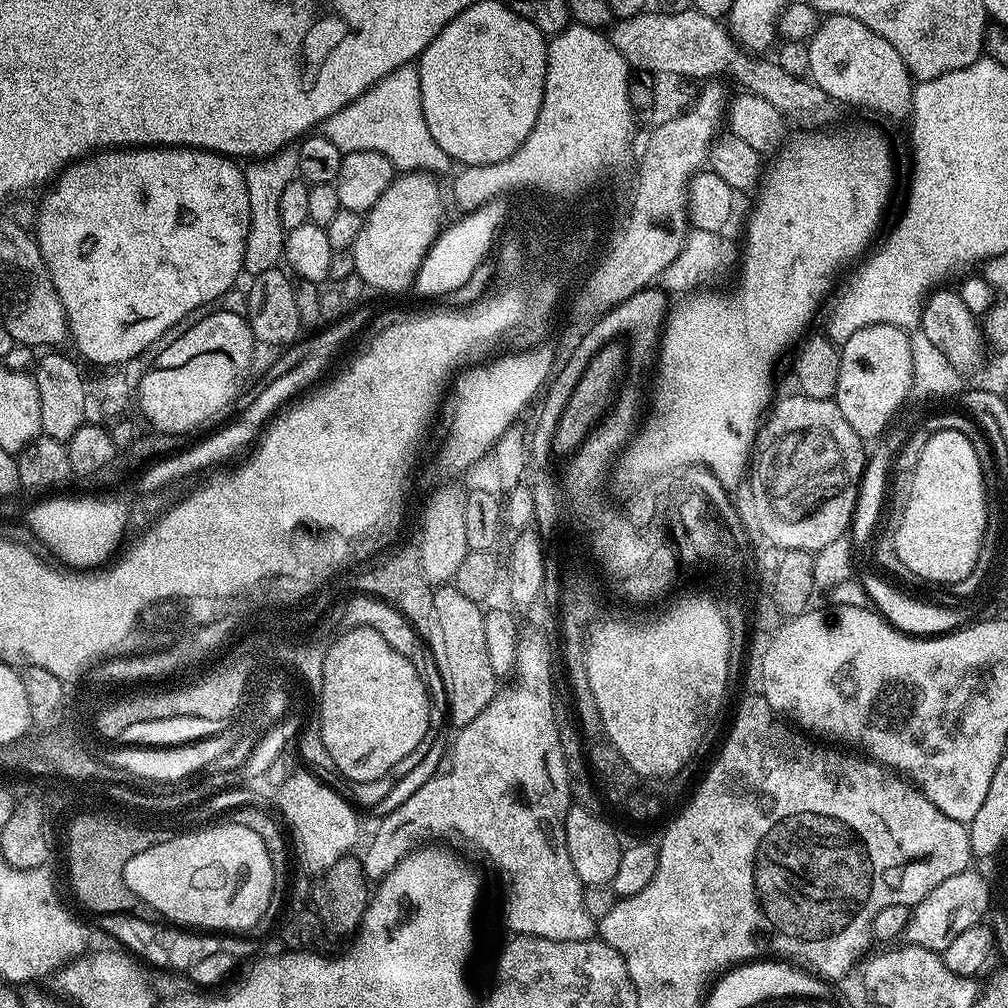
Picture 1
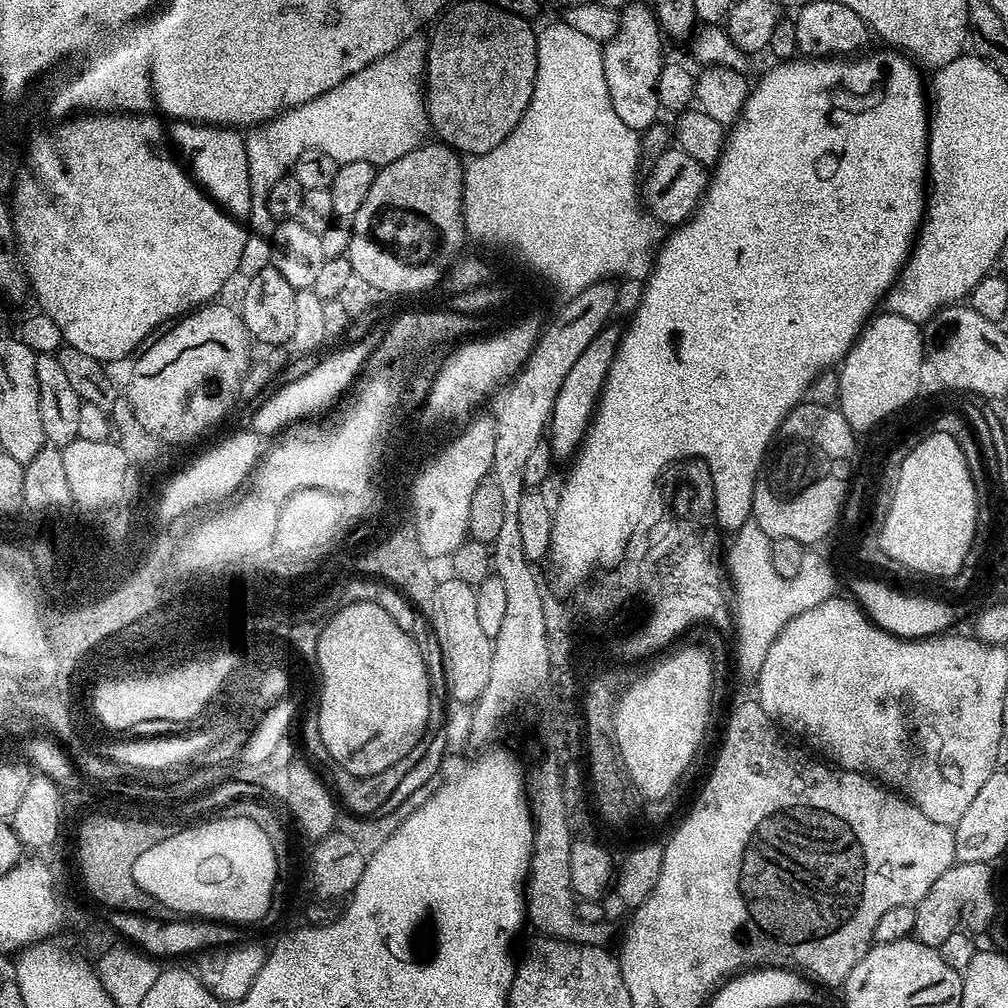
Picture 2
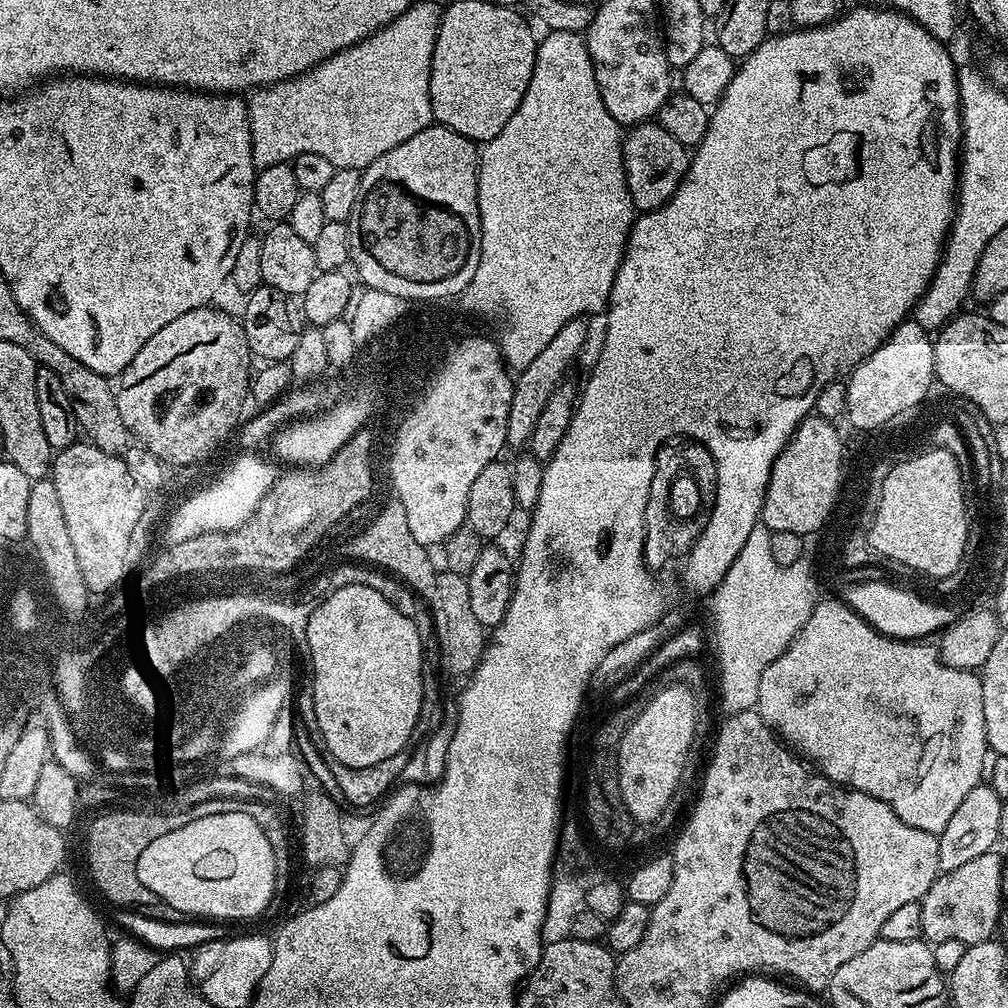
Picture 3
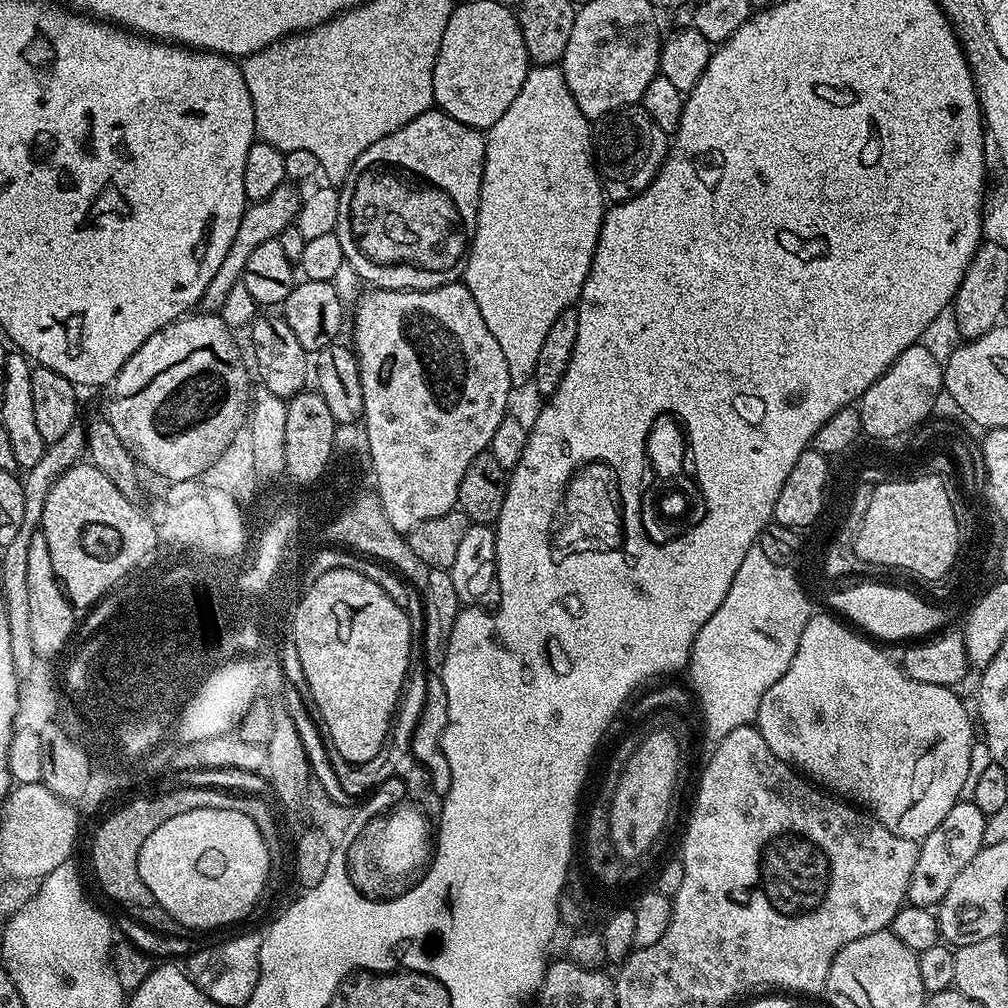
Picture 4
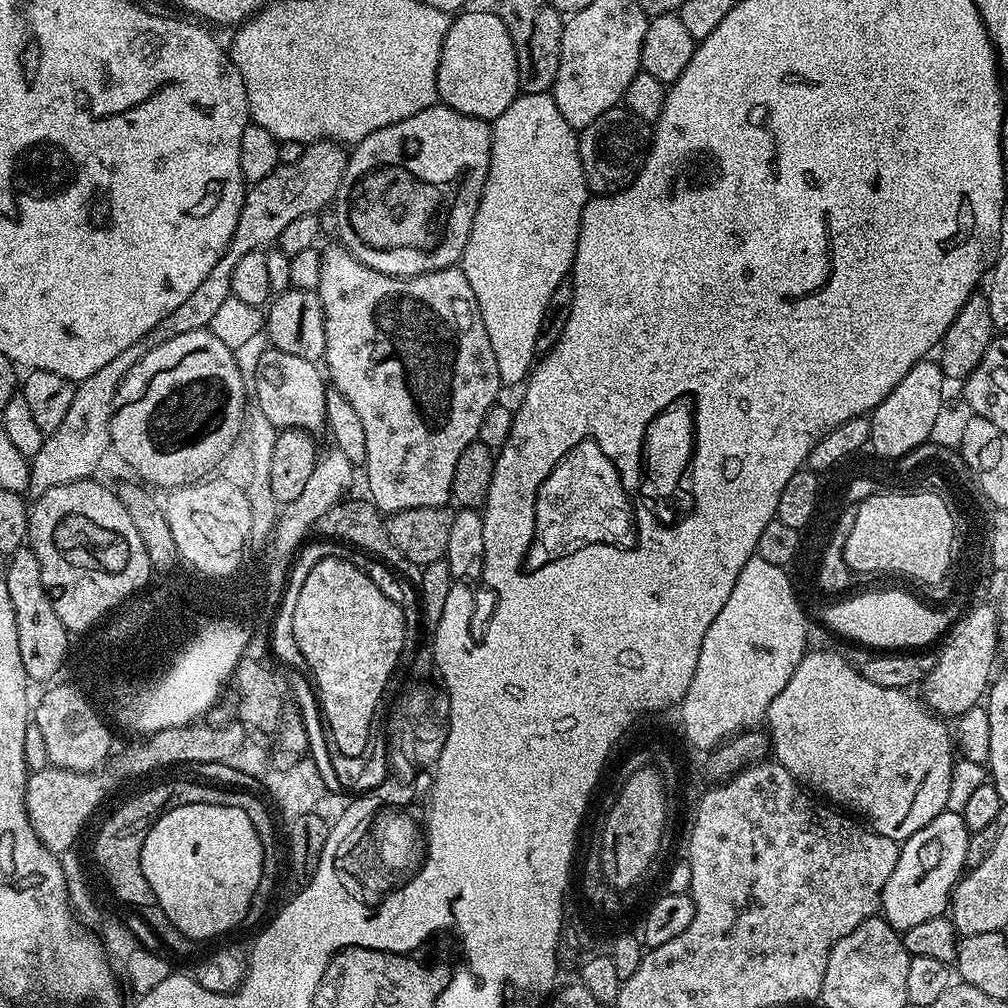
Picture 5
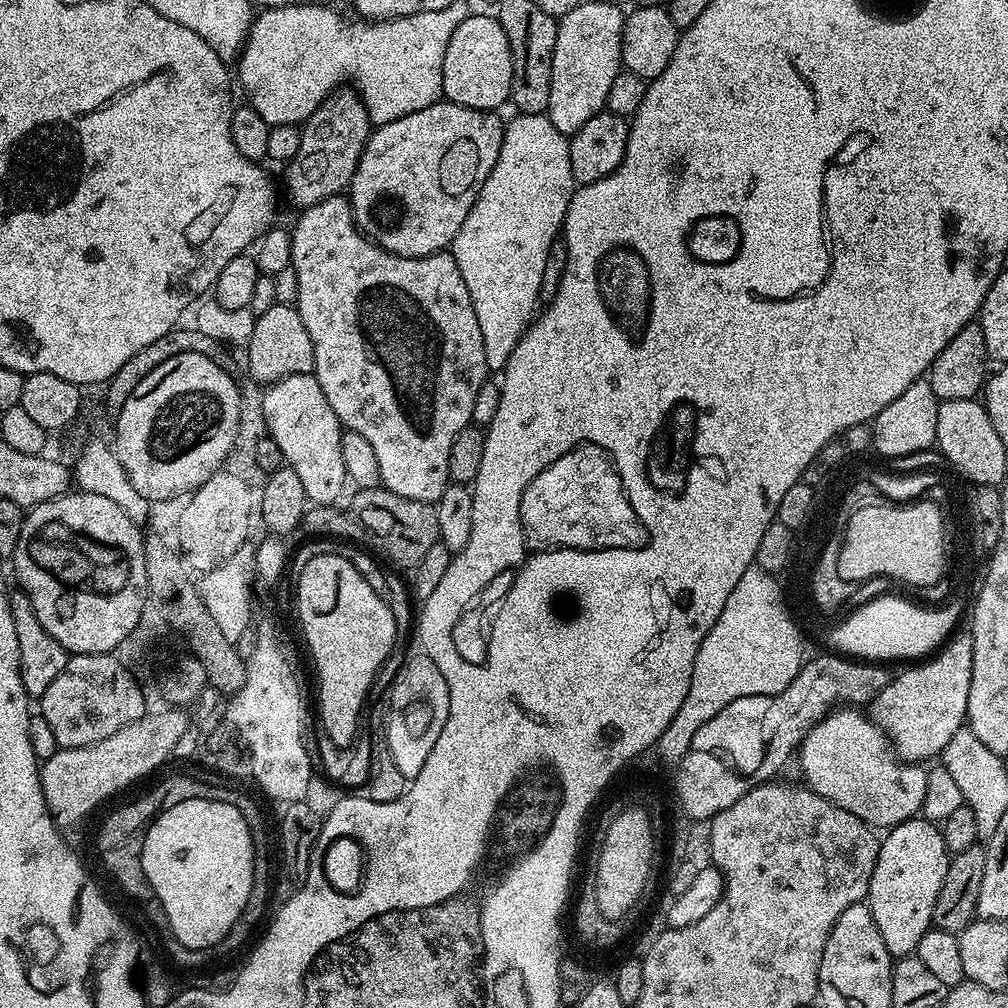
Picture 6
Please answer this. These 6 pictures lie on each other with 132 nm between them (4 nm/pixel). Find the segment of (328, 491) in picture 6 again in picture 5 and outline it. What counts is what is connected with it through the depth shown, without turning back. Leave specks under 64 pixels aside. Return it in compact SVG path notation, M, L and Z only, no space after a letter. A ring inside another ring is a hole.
M271 346L260 357L254 399L277 430L302 428L309 434L316 434L319 428L321 431L325 427L328 388L325 373L316 367L317 361L297 358Z

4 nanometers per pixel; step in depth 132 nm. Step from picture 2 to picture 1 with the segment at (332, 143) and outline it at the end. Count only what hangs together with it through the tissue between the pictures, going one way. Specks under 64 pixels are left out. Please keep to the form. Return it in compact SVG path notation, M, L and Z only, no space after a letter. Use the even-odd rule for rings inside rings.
M404 64L394 70L359 99L325 120L322 132L330 138L330 142L334 142L334 146L338 146L340 152L377 152L385 156L392 163L393 169L401 173L418 171L447 177L454 168L454 161L444 153L442 146L438 146L438 142L434 142L430 126L426 126L422 110L420 70L412 64ZM285 150L274 156L249 163L244 168L246 190L250 194L250 230L246 238L243 271L249 277L266 274L266 270L281 267L284 260L284 237L286 229L282 226L282 218L276 216L278 198L282 198L282 190L297 175L295 151Z

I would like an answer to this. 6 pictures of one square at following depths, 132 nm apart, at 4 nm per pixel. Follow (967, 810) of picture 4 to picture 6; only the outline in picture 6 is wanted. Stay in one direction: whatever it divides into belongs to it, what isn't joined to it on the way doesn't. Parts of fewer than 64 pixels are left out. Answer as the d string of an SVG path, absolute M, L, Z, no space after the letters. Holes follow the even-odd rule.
M920 819L896 824L883 833L874 874L868 879L866 903L893 958L913 955L918 942L922 942L922 934L933 927L934 902L938 902L938 890L942 890L950 859L943 831Z

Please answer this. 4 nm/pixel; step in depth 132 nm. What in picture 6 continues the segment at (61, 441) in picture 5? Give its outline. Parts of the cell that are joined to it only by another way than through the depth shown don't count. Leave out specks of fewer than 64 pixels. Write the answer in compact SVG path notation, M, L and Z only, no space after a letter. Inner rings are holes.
M341 86L321 102L318 110L314 110L314 114L310 114L310 118L305 120L300 128L302 146L298 146L298 154L293 160L288 161L283 169L288 196L297 204L297 209L303 210L331 196L341 195L351 185L352 175L356 172L360 156L364 153L364 146L373 131L372 120L368 117L366 106L355 87Z

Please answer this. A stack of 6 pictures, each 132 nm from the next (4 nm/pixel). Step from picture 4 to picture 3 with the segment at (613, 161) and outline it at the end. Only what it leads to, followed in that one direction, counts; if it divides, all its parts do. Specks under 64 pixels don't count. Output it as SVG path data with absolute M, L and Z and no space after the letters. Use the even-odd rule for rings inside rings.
M645 122L629 127L622 143L626 186L630 190L632 205L640 214L661 208L676 193L682 178L688 172L689 149L678 142L678 138L666 134L666 130L658 122Z

